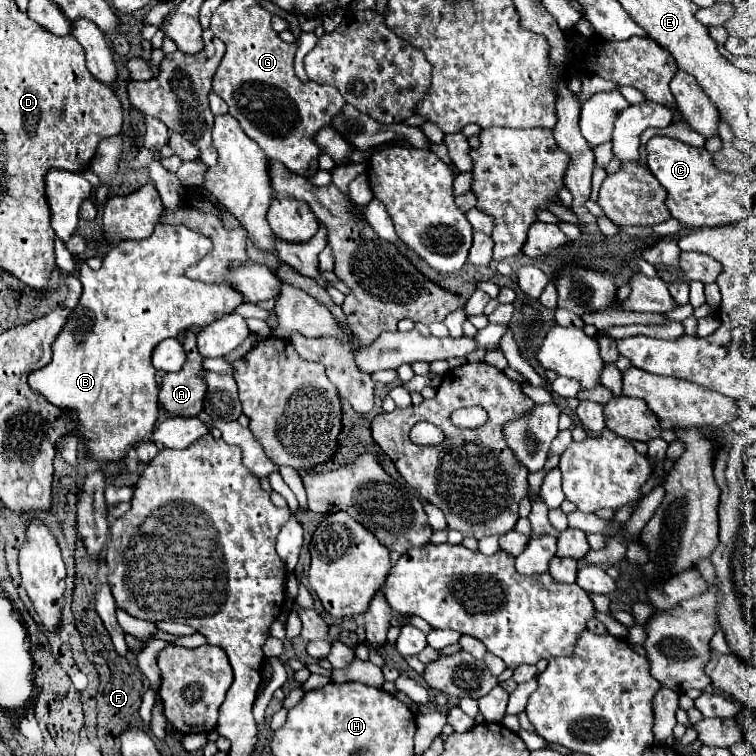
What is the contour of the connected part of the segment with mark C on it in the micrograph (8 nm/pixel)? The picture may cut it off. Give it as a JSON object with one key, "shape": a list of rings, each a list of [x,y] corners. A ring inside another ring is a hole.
{"shape":[[[652,137],[646,145],[648,151],[648,167],[650,171],[656,175],[656,179],[664,185],[664,189],[668,191],[668,199],[666,205],[672,213],[674,219],[678,219],[682,223],[682,227],[686,229],[698,229],[698,227],[714,227],[714,225],[726,225],[726,223],[734,223],[740,221],[744,217],[748,217],[752,213],[752,195],[748,195],[748,185],[754,181],[754,173],[752,171],[744,171],[744,173],[728,173],[728,171],[720,171],[714,161],[712,161],[712,153],[706,149],[698,149],[698,147],[690,147],[682,141],[670,139],[670,137]]]}

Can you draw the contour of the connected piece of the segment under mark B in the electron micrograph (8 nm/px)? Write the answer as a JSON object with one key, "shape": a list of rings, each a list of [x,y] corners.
{"shape":[[[158,223],[150,239],[126,239],[118,243],[106,255],[102,269],[98,271],[92,271],[85,260],[78,260],[80,281],[84,285],[82,297],[54,339],[52,361],[28,377],[30,387],[44,395],[52,405],[76,413],[74,431],[80,439],[84,439],[86,455],[94,461],[116,463],[114,475],[126,471],[122,461],[126,459],[128,451],[152,433],[158,419],[158,383],[154,379],[156,369],[150,363],[152,349],[162,339],[178,337],[180,331],[186,331],[192,325],[210,325],[218,319],[218,315],[228,315],[240,303],[244,303],[242,295],[228,283],[206,285],[202,281],[190,281],[184,275],[184,271],[190,265],[196,265],[210,249],[212,241],[208,237],[202,237],[184,225]]]}

